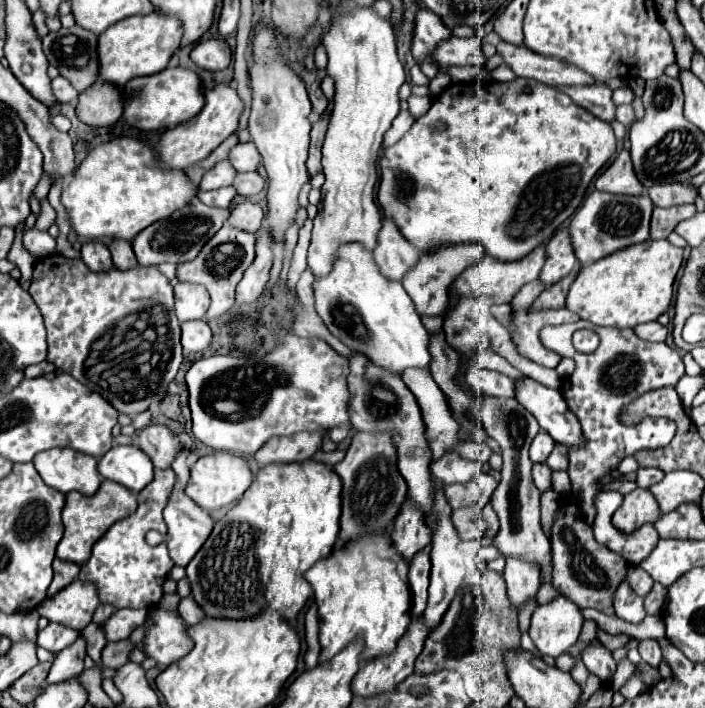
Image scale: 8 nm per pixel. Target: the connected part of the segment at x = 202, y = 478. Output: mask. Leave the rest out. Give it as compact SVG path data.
M215 451L215 453L199 457L197 463L191 467L191 477L185 487L185 495L189 495L201 509L213 511L213 509L221 509L221 507L227 507L239 501L251 483L253 483L253 475L243 457Z

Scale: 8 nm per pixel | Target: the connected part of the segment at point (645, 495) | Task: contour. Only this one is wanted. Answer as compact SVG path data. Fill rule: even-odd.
M635 489L625 495L623 505L613 513L613 527L621 533L635 533L645 523L655 523L661 517L655 497L647 489Z

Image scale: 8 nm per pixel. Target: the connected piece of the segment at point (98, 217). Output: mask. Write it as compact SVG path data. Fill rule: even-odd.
M121 137L95 147L73 171L61 195L71 229L87 241L131 241L157 219L165 219L175 209L185 207L197 187L191 185L185 173L153 173L149 161L153 161L153 149L137 139Z

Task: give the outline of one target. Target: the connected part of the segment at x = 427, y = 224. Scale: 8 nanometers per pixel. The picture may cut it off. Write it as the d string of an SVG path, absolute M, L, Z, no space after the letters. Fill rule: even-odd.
M515 79L509 83L451 83L443 93L439 93L433 99L431 109L415 119L413 127L401 137L401 141L397 141L391 147L385 147L379 159L379 169L381 169L381 181L379 181L379 191L377 191L377 201L383 209L383 215L393 219L401 231L401 235L413 243L421 253L429 253L429 249L439 249L439 247L447 247L447 245L461 245L461 243L481 243L485 247L485 253L495 257L497 261L503 263L511 263L511 261L519 261L523 257L527 257L535 247L547 243L553 233L565 225L565 221L569 221L569 217L579 209L587 185L591 183L591 179L597 175L597 171L615 155L615 135L609 123L593 117L591 113L587 113L585 109L577 107L567 95L555 91L549 85L543 83L535 83L529 79ZM525 85L533 85L533 91L525 91ZM443 123L445 131L435 131L435 125Z

